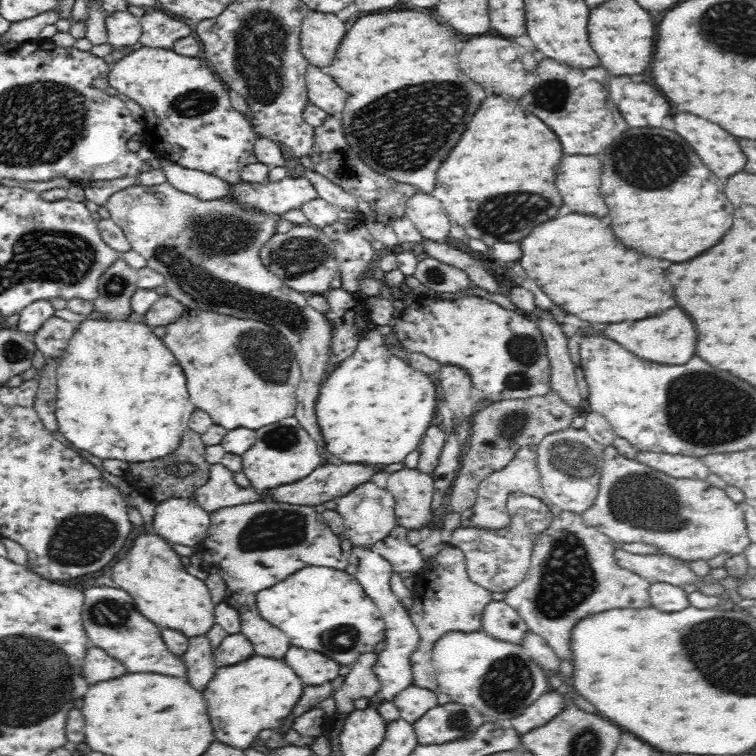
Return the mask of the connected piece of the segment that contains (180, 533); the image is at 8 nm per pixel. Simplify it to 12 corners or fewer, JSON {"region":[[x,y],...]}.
{"region":[[192,496],[157,503],[150,532],[198,547],[211,518]]}

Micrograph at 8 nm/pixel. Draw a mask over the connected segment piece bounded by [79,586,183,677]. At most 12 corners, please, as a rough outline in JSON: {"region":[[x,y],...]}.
{"region":[[84,588],[88,645],[129,673],[183,676],[182,662],[122,589]]}

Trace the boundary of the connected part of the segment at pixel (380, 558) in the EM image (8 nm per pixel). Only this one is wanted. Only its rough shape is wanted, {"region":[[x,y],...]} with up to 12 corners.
{"region":[[354,545],[353,577],[380,607],[385,640],[373,671],[392,701],[414,685],[415,624],[390,583],[392,563]]}

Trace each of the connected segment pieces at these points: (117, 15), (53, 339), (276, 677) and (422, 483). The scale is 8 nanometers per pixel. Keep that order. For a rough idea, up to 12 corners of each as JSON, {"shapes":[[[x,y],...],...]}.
{"shapes":[[[127,10],[108,12],[108,44],[128,48],[142,34],[140,18]],[[52,315],[32,337],[48,357],[60,358],[76,324]],[[255,654],[202,693],[218,740],[246,750],[288,728],[304,684]],[[404,467],[385,489],[397,525],[420,531],[432,523],[431,474]]]}

